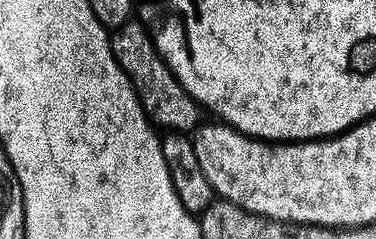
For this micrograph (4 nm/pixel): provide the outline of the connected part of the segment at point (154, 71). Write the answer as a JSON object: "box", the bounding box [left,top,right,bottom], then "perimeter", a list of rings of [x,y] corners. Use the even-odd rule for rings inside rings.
{"box":[110,19,201,135],"perimeter":[[[138,19],[126,21],[120,29],[114,30],[110,34],[110,38],[113,59],[117,59],[121,71],[125,71],[125,75],[131,86],[135,88],[137,99],[152,125],[163,131],[186,135],[198,129],[201,122],[195,118],[195,112],[201,108],[200,105],[183,90],[181,83],[165,63],[163,54],[157,51],[151,38],[151,32],[143,26],[143,22]]]}

